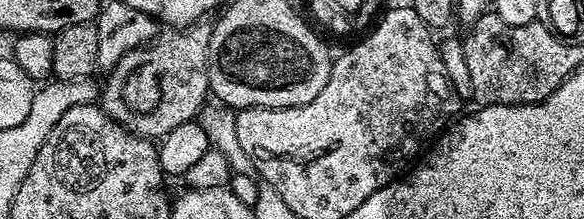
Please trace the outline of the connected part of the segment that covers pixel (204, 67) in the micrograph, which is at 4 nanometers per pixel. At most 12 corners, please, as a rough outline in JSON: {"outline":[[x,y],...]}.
{"outline":[[205,22],[116,57],[99,106],[164,138],[206,107]]}

